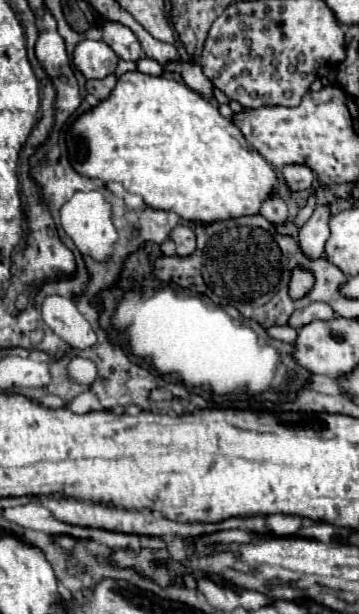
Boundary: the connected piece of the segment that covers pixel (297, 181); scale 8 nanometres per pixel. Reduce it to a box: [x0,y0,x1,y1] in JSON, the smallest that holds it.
[281,164,315,192]

